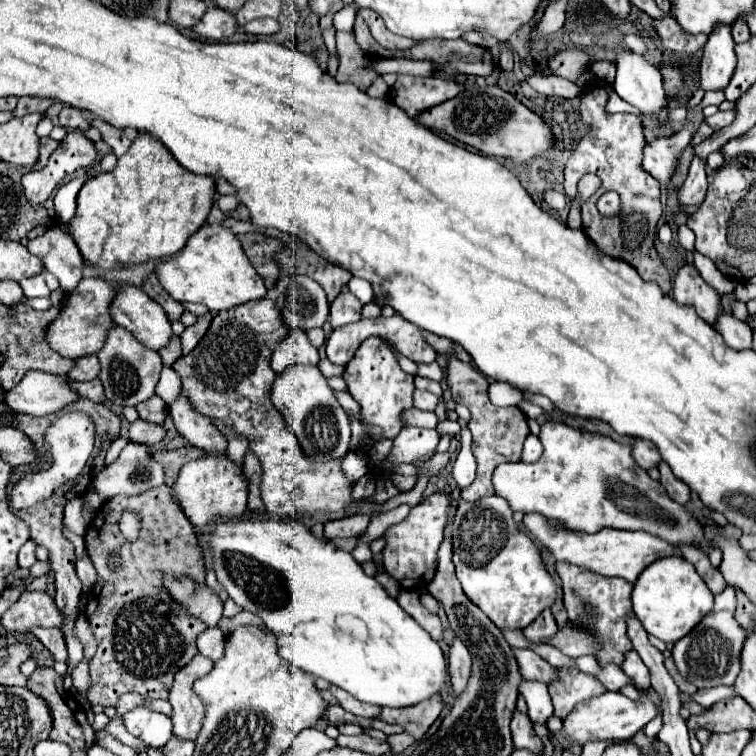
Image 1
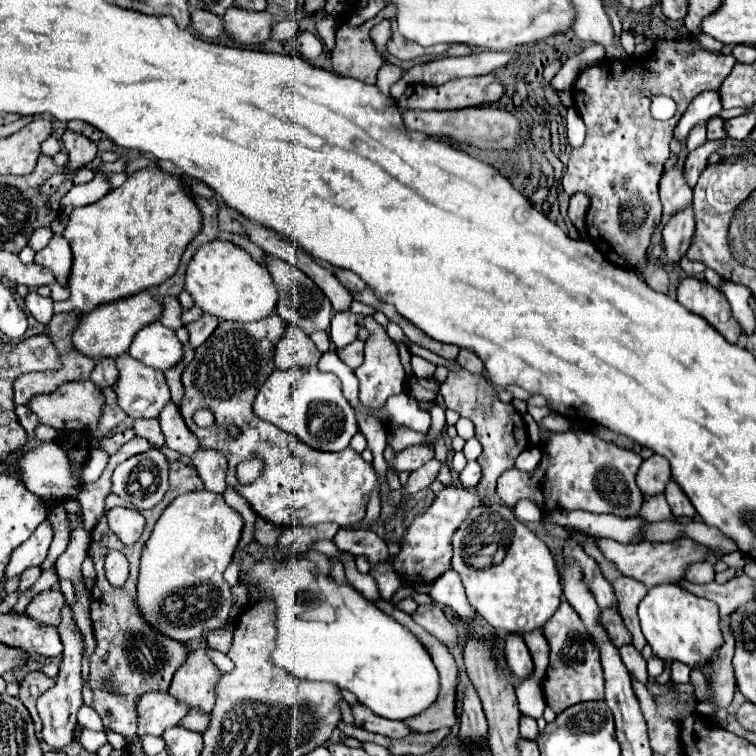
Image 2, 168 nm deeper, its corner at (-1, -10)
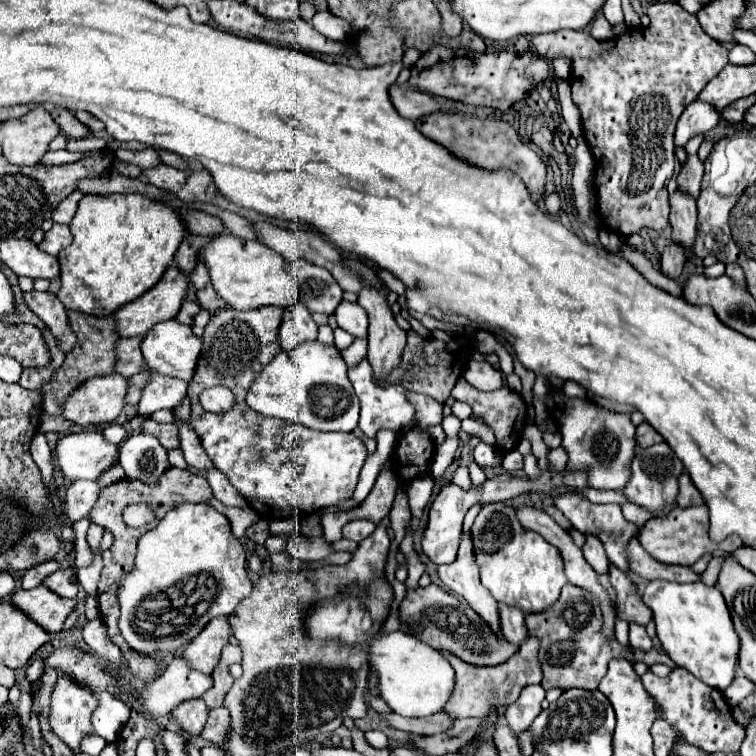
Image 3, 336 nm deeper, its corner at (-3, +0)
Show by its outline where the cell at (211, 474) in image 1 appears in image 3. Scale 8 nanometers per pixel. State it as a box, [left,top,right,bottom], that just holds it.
[118,502,252,654]

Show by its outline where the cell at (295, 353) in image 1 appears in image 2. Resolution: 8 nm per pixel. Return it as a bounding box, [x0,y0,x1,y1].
[274,324,322,370]

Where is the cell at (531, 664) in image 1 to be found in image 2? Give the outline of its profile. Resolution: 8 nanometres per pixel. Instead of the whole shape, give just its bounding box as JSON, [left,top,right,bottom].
[504,632,532,678]

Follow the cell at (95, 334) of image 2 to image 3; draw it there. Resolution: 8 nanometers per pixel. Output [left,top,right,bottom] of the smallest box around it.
[114,268,188,338]

